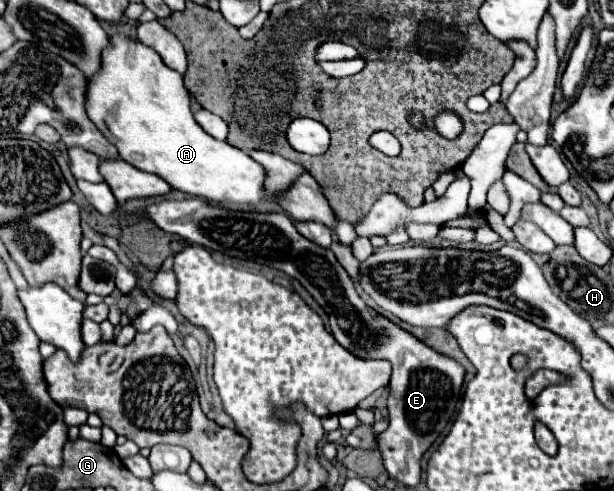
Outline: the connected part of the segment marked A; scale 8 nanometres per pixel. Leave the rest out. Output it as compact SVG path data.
M119 34L111 38L109 50L105 50L105 66L101 66L101 74L89 80L87 114L103 136L119 150L121 160L143 172L161 176L175 190L197 196L211 206L221 208L227 208L229 204L251 208L265 200L265 168L253 162L249 154L229 146L229 142L213 140L193 118L191 94L183 86L183 76L165 66L155 50L137 40L129 40Z

